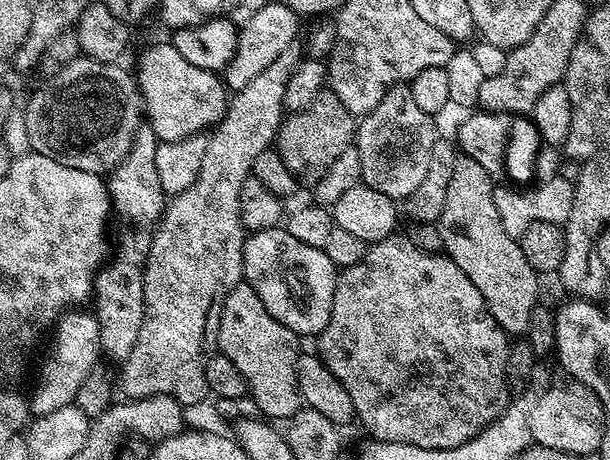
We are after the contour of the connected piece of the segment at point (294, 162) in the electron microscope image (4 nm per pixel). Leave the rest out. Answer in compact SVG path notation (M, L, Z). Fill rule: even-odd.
M332 92L319 94L311 106L288 116L288 124L282 124L290 142L290 166L288 172L297 178L303 187L313 188L332 168L332 163L340 157L340 152L347 150L356 138L356 118L340 104L340 100Z

